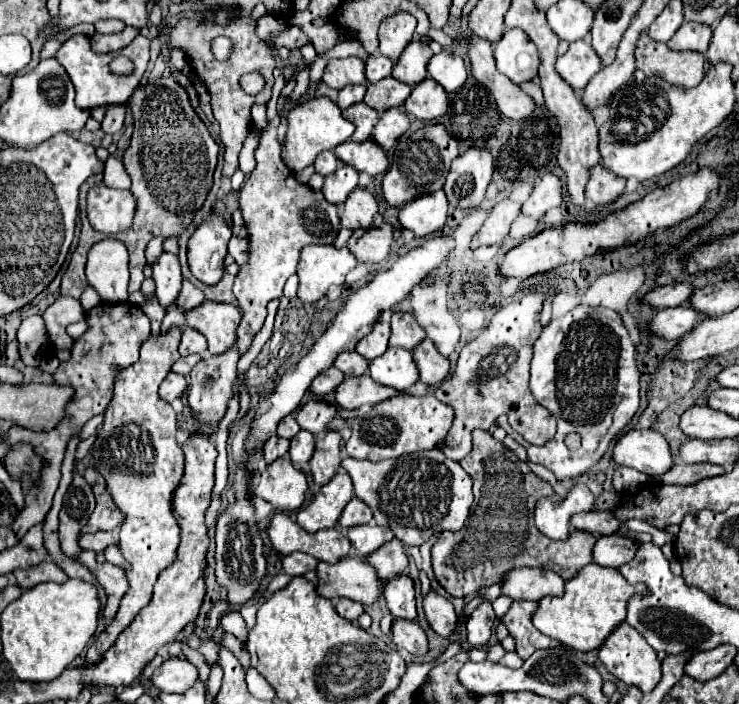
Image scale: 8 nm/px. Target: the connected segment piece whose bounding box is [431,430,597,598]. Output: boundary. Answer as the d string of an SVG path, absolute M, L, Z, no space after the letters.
M475 430L473 450L459 464L473 478L475 502L469 524L465 524L461 532L443 532L431 550L435 578L453 598L465 598L481 588L501 582L505 572L521 566L547 568L557 572L561 578L571 580L583 566L593 562L597 536L575 530L569 540L555 542L537 532L533 520L535 504L547 492L553 492L553 488L545 480L537 478L529 466L495 440L491 432Z

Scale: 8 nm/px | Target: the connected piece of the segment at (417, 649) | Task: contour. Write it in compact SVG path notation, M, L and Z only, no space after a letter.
M395 618L391 626L391 640L397 648L403 648L413 656L423 656L427 652L427 636L415 620Z

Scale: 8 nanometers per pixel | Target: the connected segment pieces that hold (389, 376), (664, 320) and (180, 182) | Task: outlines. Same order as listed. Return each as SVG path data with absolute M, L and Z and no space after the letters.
M389 348L385 354L369 362L369 376L379 384L409 390L419 380L419 370L411 350Z
M675 306L675 308L663 308L657 312L657 316L649 322L649 328L655 336L673 340L689 334L701 320L705 320L705 314L697 312L693 306Z
M173 78L137 88L131 96L131 108L135 128L131 144L125 150L123 164L133 180L131 192L137 196L139 206L131 232L121 232L113 238L121 240L129 250L129 292L135 292L145 278L145 248L149 240L155 236L179 236L193 222L195 212L203 206L213 186L219 146L207 132L201 118L193 112L187 92Z

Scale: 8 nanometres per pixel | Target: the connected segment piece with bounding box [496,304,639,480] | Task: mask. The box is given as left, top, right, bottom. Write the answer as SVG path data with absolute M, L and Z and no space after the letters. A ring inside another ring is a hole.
M579 304L565 316L553 318L543 328L541 336L533 346L531 392L541 406L545 406L547 410L551 410L551 414L557 416L555 438L543 446L533 446L509 426L505 416L499 416L496 424L505 428L511 438L515 438L527 448L531 462L549 468L557 476L557 480L575 478L585 474L593 464L601 460L603 452L597 452L597 446L607 434L613 412L627 390L633 392L633 396L639 396L639 370L635 346L619 312L611 308L593 308ZM569 432L581 434L579 450L567 450L563 440Z

